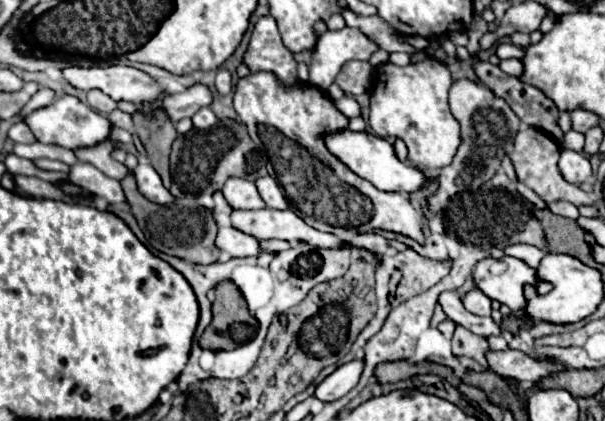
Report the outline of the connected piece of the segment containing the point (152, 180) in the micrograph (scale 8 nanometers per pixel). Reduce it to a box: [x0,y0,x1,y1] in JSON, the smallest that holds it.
[133,162,177,204]

